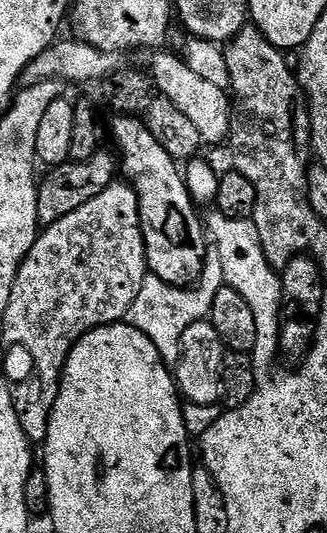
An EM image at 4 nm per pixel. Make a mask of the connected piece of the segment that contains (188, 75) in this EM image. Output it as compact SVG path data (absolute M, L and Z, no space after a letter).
M164 53L153 54L156 56L152 59L152 67L150 66L155 90L163 98L174 101L174 105L178 105L178 109L182 109L182 113L186 113L186 117L190 117L194 125L198 125L201 140L205 144L220 143L223 139L225 142L234 122L234 107L230 102L229 92L218 89L218 85L208 84L203 77L198 77L198 73L194 73L194 69L190 69L190 65L179 54L160 54Z

